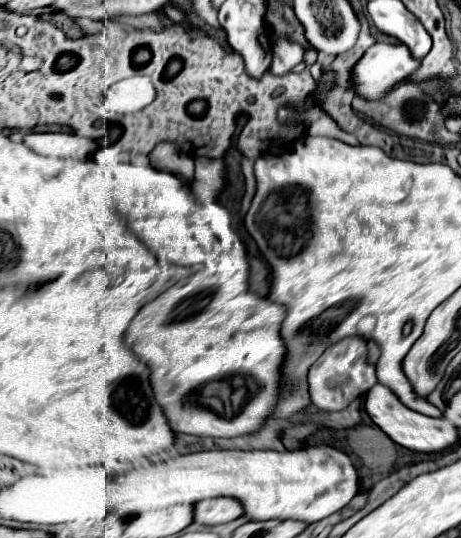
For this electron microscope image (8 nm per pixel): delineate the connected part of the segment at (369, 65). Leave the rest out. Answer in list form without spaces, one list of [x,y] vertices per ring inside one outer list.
[[[375,43],[353,65],[353,69],[351,69],[351,91],[357,97],[365,97],[365,101],[377,101],[377,97],[385,97],[385,93],[389,93],[389,89],[393,89],[403,79],[409,79],[419,67],[421,67],[421,61],[411,57],[411,53],[405,45]]]

